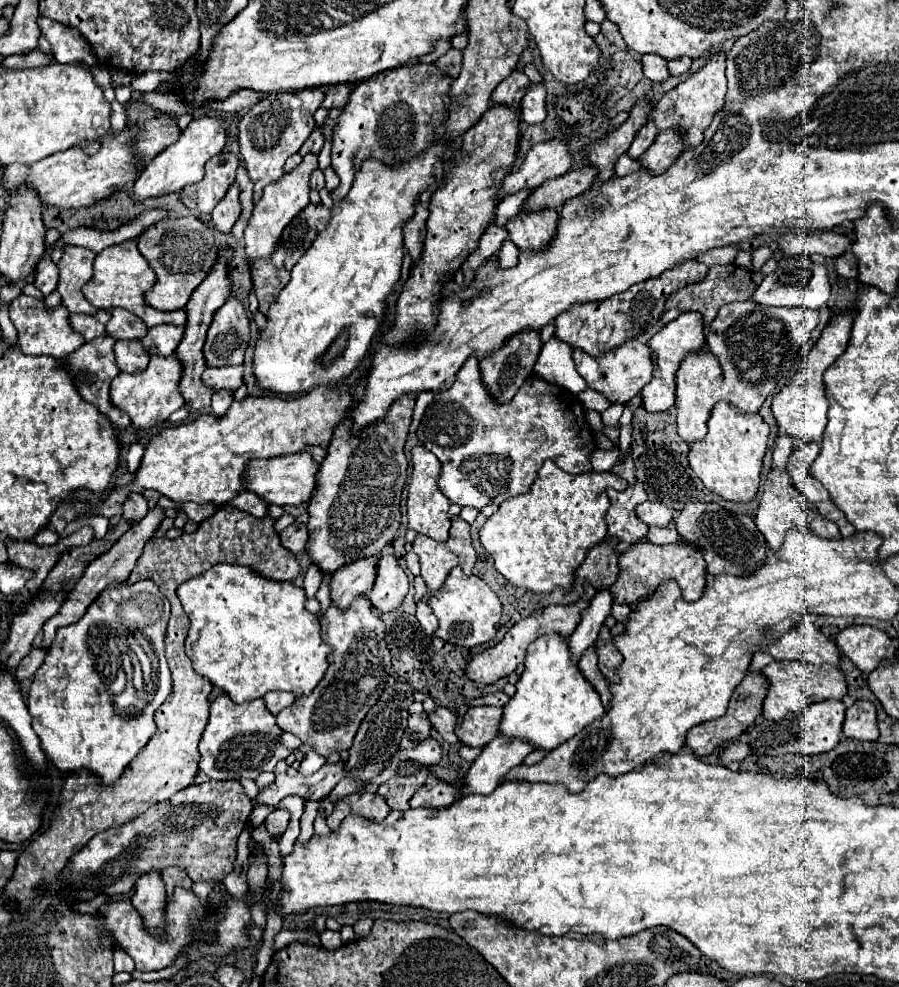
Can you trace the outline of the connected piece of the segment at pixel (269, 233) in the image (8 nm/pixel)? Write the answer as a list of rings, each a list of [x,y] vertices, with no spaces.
[[[307,154],[293,172],[289,172],[281,178],[281,182],[269,184],[265,188],[265,194],[255,204],[249,224],[245,228],[245,252],[247,252],[249,260],[267,258],[275,250],[283,228],[309,204],[309,178],[311,178],[313,170],[317,170],[317,154]]]

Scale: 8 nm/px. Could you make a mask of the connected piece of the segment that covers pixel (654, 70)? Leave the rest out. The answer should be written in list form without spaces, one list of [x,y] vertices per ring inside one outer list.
[[[645,54],[641,58],[641,66],[643,66],[643,74],[653,80],[653,82],[663,82],[669,78],[669,70],[667,70],[667,60],[661,56],[653,56],[653,54]]]

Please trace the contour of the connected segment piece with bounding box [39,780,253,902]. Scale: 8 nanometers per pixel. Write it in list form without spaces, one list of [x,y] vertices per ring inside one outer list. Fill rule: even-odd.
[[[237,780],[191,784],[173,794],[167,802],[155,804],[129,824],[97,834],[71,858],[71,864],[61,870],[59,880],[63,882],[45,884],[39,890],[73,902],[85,902],[99,894],[115,898],[129,894],[143,872],[151,868],[163,870],[167,866],[185,868],[193,882],[223,880],[233,870],[237,838],[245,830],[251,810],[253,804]]]

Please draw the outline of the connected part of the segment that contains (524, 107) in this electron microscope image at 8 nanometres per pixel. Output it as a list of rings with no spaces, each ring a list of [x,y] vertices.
[[[531,84],[525,98],[521,100],[521,112],[523,112],[523,122],[533,126],[541,124],[547,116],[545,112],[545,88],[541,84]]]

